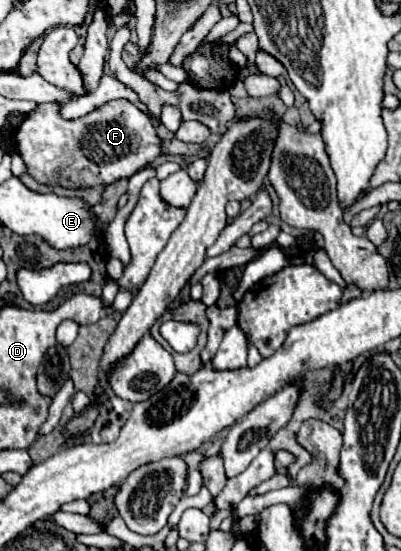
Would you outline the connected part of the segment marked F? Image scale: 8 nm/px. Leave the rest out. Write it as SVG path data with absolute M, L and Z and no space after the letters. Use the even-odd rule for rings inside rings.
M125 99L105 103L101 109L67 121L59 113L59 103L41 103L17 131L17 151L25 159L27 173L39 183L63 187L97 187L129 179L135 171L153 163L159 155L191 155L209 157L207 143L189 145L179 139L159 139L151 119Z

